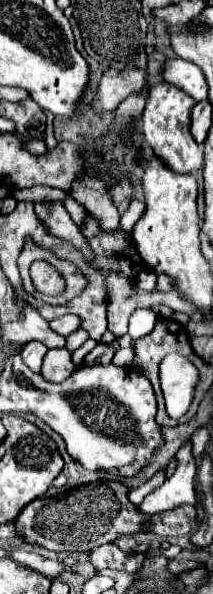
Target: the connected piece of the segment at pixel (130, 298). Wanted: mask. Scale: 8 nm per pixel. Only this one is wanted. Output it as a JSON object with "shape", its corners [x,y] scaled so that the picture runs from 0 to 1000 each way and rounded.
{"shape":[[[563,460],[507,463],[507,493],[516,493],[516,513],[507,513],[507,557],[526,557],[545,567],[573,567],[601,561],[601,537],[638,520],[714,517],[714,513],[789,513],[808,524],[859,525],[892,534],[920,529],[920,517],[864,497],[836,490],[798,493],[695,493],[629,483],[563,466]]]}

